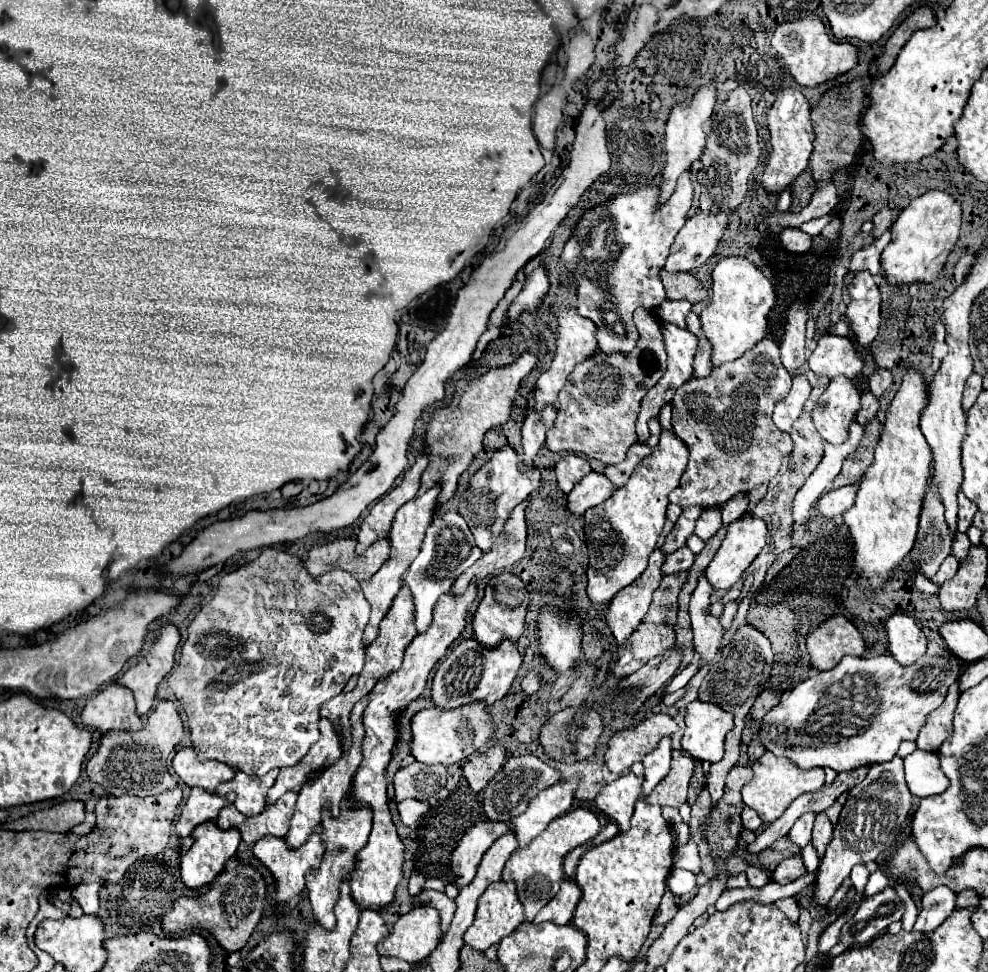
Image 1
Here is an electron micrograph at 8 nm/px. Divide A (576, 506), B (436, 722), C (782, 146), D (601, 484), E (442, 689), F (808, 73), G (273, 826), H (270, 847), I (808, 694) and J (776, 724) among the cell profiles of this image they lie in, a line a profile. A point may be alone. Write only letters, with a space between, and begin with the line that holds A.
A D
B
C
E
F
G
H
I J

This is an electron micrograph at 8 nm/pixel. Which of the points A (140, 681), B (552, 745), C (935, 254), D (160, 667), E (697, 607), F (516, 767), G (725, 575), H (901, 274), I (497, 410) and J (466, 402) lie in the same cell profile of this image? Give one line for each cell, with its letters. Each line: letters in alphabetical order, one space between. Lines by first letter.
A D
B
C H
E
F
G
I J

